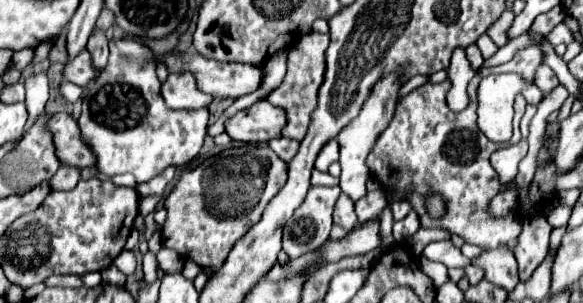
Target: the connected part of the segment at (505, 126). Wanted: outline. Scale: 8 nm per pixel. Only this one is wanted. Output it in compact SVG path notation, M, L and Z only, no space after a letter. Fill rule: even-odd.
M514 73L491 74L482 79L478 87L478 127L490 141L508 141L512 137L512 115L514 115L514 97L517 90L529 98L529 104L537 105L544 94L535 84L527 83L521 76Z

